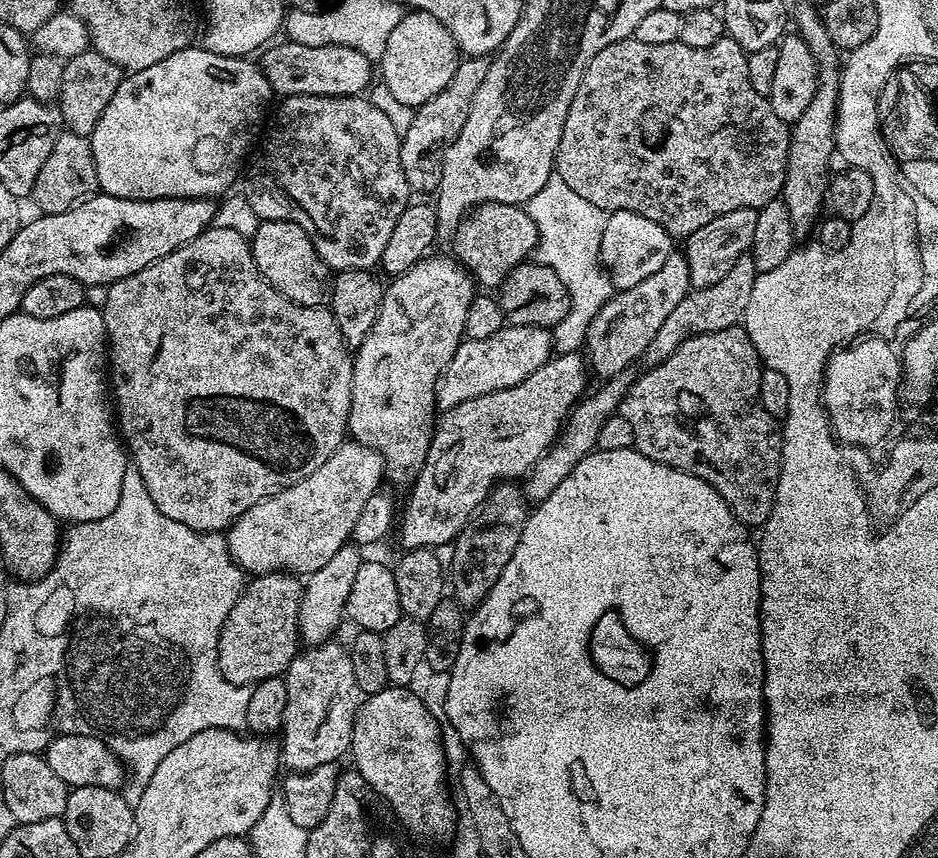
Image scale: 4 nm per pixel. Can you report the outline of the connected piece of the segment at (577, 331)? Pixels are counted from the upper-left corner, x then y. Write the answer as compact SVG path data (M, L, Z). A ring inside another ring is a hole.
M555 174L530 198L526 211L536 227L535 255L539 263L544 264L558 278L562 278L562 286L566 286L570 306L566 318L551 329L552 347L557 353L580 352L585 347L590 330L590 322L606 306L606 302L614 295L612 277L604 271L600 263L600 247L602 246L602 230L606 214L594 202L586 202L562 178Z

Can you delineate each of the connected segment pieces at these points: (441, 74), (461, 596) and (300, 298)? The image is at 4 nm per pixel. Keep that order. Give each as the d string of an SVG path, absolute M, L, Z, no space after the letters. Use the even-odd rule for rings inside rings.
M419 10L405 11L402 22L394 26L386 50L378 61L379 79L398 98L413 110L420 108L430 98L434 98L454 78L454 70L460 65L462 53L457 48L450 30L438 22L429 12Z
M501 482L489 492L487 499L477 509L475 516L461 530L453 543L453 561L448 569L453 599L464 610L474 610L501 577L518 544L528 508L522 488L516 482Z
M261 220L256 233L250 237L252 246L252 257L258 266L258 270L268 279L270 286L274 286L290 302L298 302L307 308L319 308L329 299L330 296L330 269L328 263L314 250L314 242L294 222L285 220Z

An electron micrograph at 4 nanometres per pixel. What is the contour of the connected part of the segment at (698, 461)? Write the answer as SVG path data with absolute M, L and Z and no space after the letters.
M737 326L726 330L718 330L717 332L691 336L686 342L682 342L682 346L678 346L678 350L674 350L674 354L667 356L661 364L654 364L645 367L645 369L645 372L637 380L633 379L629 383L628 392L624 395L624 399L621 400L618 409L619 415L624 416L626 422L630 422L630 430L634 430L634 447L636 451L641 452L643 456L650 458L654 462L662 462L666 466L677 468L702 478L710 486L714 486L714 490L718 490L720 497L730 506L734 518L738 518L741 524L749 529L755 530L756 527L759 529L766 522L776 497L776 487L780 476L780 455L782 454L782 428L778 423L777 417L770 415L760 401L762 365L760 356L754 350L754 346L750 342L744 327Z

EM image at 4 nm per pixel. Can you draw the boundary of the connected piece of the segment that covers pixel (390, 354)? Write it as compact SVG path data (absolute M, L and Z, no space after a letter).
M436 255L425 256L385 287L378 318L370 326L370 334L366 334L362 346L354 352L348 432L355 443L374 450L384 459L389 481L411 481L426 458L433 425L438 420L436 383L458 350L464 336L466 310L470 310L474 295L472 273L451 255Z

